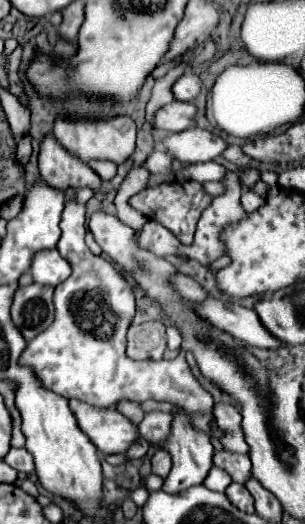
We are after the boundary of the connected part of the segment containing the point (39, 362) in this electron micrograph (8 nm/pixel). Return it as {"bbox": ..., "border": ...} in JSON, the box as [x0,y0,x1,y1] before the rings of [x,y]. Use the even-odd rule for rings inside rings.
{"bbox":[18,188,224,440],"border":[[[68,188],[66,192],[60,230],[62,236],[56,250],[70,262],[72,274],[68,280],[56,286],[56,318],[44,332],[28,340],[18,360],[20,366],[28,366],[44,388],[68,400],[76,398],[96,408],[110,408],[120,400],[164,400],[186,408],[186,412],[210,416],[210,432],[216,440],[220,440],[224,432],[216,426],[216,420],[212,418],[214,400],[210,392],[204,390],[192,376],[184,354],[174,360],[160,362],[128,360],[126,332],[136,312],[134,288],[128,284],[124,274],[120,274],[102,256],[94,256],[84,244],[86,204],[76,202],[74,188]]]}

